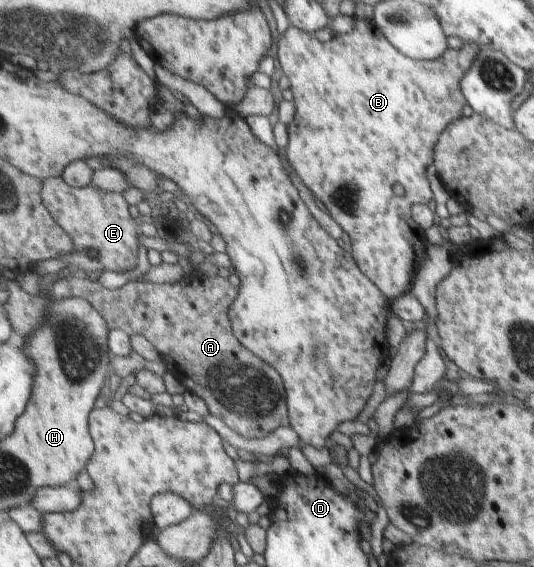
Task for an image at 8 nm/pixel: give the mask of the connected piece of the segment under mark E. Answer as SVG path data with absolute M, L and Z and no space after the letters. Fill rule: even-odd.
M62 176L51 177L43 180L41 196L43 197L46 207L52 212L59 224L69 233L72 238L74 249L66 255L62 255L62 261L66 262L65 272L90 272L100 274L108 272L130 272L138 263L138 247L140 247L140 227L139 218L132 217L130 205L124 199L122 193L109 192L100 189L92 184L89 186L76 187L71 186ZM96 251L96 257L90 253Z

